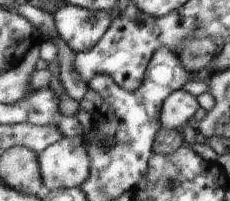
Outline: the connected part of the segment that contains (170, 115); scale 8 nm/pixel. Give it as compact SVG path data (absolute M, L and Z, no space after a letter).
M178 89L168 94L160 106L159 122L166 130L181 130L198 110L196 98L188 92Z

